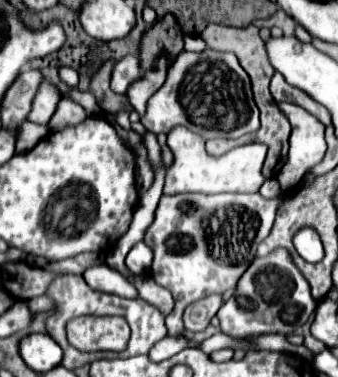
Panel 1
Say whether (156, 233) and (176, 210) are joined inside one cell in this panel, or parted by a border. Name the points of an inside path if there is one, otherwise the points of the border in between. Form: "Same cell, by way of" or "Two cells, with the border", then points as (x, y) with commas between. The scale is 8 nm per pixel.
Same cell, by way of (161, 218)

